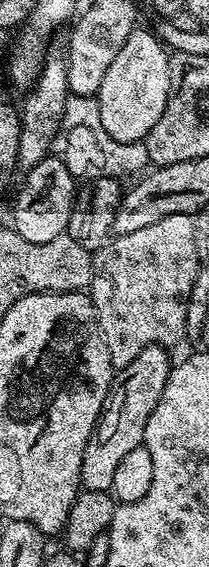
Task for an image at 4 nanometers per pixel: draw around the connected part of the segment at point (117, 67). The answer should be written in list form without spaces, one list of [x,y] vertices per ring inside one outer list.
[[[143,26],[133,28],[130,38],[122,42],[122,50],[114,58],[110,70],[106,70],[106,78],[102,78],[102,86],[98,93],[98,103],[102,114],[102,126],[110,138],[114,138],[119,144],[135,144],[143,141],[150,134],[154,122],[162,118],[162,110],[166,110],[166,102],[170,94],[170,70],[168,61],[170,59],[169,49],[160,42],[160,37],[155,31],[148,32]]]

